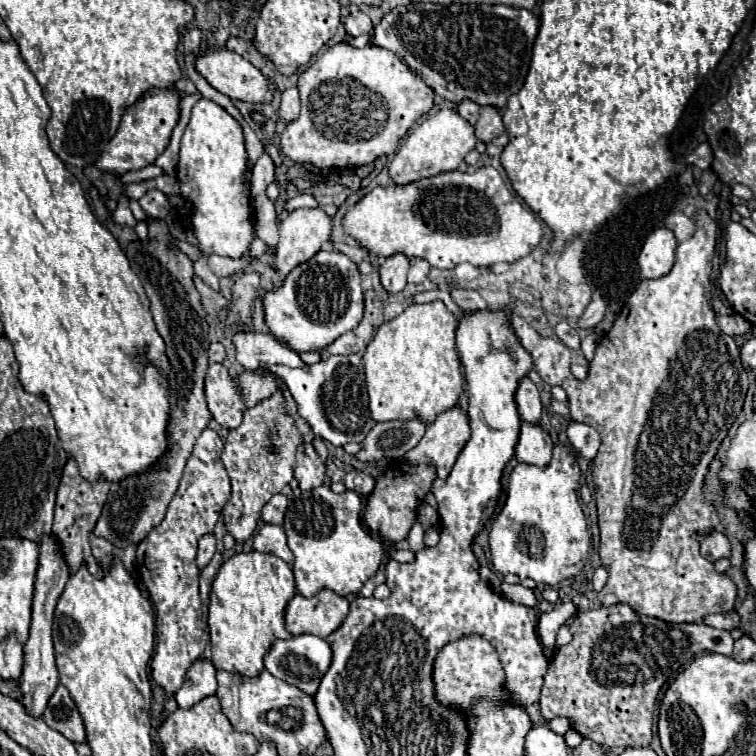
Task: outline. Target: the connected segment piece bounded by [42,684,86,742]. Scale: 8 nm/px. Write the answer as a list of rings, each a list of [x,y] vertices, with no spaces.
[[[58,684],[56,692],[48,700],[48,708],[42,718],[50,728],[64,734],[68,740],[86,742],[84,722],[80,718],[80,712],[78,712],[74,700],[70,698],[70,692],[66,686]]]

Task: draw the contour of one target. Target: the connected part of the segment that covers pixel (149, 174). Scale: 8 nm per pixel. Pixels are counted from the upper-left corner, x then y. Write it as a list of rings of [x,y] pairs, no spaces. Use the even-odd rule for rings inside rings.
[[[150,164],[146,168],[140,168],[140,170],[132,170],[132,172],[126,172],[120,176],[120,182],[122,184],[132,184],[132,182],[142,182],[142,180],[148,180],[148,178],[154,178],[154,176],[160,176],[164,174],[162,168],[158,168],[156,164]]]

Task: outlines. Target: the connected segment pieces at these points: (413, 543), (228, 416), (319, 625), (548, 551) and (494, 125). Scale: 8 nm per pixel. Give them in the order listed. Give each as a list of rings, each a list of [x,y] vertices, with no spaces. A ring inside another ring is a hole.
[[[414,520],[412,530],[410,530],[410,534],[408,534],[406,540],[408,540],[412,552],[418,552],[420,548],[424,548],[424,528],[422,528],[422,524],[418,520]]]
[[[210,364],[206,374],[206,400],[214,420],[222,428],[236,428],[242,424],[242,416],[248,410],[236,378],[230,376],[224,364]]]
[[[320,590],[312,598],[296,594],[286,608],[286,628],[294,636],[314,634],[326,638],[348,616],[348,600],[332,590]]]
[[[554,446],[552,462],[544,468],[530,466],[530,464],[518,464],[510,478],[508,478],[508,494],[506,504],[498,512],[496,520],[492,522],[490,530],[490,552],[492,552],[492,564],[502,574],[516,574],[520,578],[532,578],[534,582],[542,582],[548,586],[554,586],[566,578],[576,576],[582,572],[588,550],[590,550],[590,534],[586,526],[584,512],[578,504],[578,482],[580,482],[580,468],[576,464],[576,456],[568,446]]]
[[[484,106],[480,110],[480,118],[476,122],[476,136],[482,142],[490,142],[496,136],[504,134],[504,124],[502,124],[502,112],[496,106]]]

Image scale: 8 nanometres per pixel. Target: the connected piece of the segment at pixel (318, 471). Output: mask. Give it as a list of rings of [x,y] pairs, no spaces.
[[[302,442],[298,446],[296,462],[298,464],[296,464],[296,470],[294,470],[294,478],[300,482],[302,490],[314,490],[314,488],[324,484],[326,466],[318,458],[318,454],[316,454],[316,450],[310,442]]]

